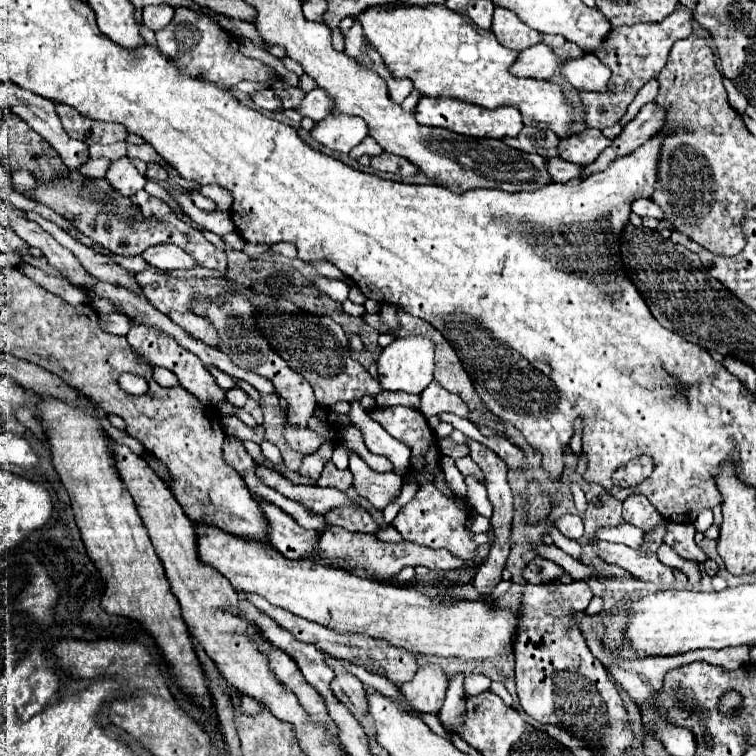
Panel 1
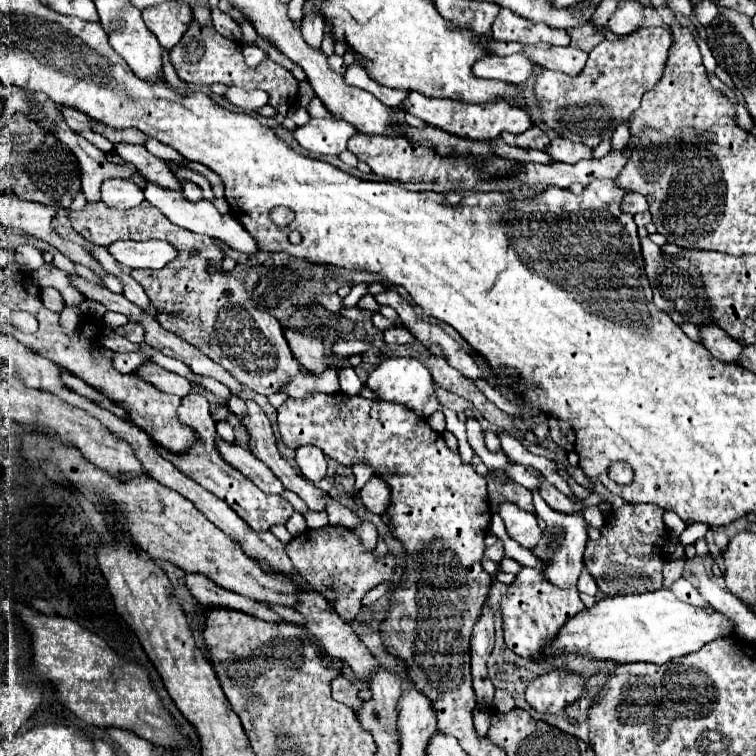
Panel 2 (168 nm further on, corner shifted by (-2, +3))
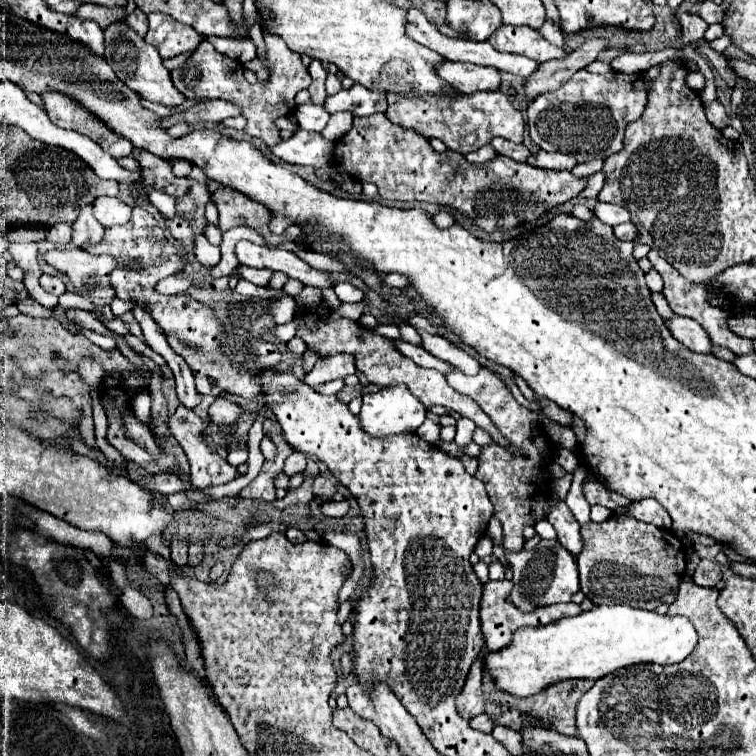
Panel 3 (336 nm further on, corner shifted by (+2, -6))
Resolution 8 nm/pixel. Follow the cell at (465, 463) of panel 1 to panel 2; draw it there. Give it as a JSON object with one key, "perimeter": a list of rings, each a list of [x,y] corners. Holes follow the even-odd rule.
{"perimeter":[[[504,502],[500,506],[500,512],[498,514],[504,520],[506,532],[508,532],[508,536],[512,540],[516,540],[518,544],[522,544],[528,550],[536,546],[536,542],[542,536],[540,528],[538,528],[536,514],[524,512],[524,510],[520,510],[518,506],[514,506],[510,502]]]}

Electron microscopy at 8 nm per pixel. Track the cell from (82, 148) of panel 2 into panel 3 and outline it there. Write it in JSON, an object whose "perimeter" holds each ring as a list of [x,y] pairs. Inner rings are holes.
{"perimeter":[[[84,205],[78,219],[72,225],[72,243],[80,249],[86,249],[92,243],[98,243],[104,235],[104,227],[92,217],[92,205]]]}

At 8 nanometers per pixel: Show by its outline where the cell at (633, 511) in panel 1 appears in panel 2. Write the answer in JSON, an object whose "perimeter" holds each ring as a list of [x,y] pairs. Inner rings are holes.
{"perimeter":[[[624,504],[606,516],[600,540],[588,540],[584,550],[584,566],[600,592],[614,596],[656,592],[662,588],[662,566],[668,560],[666,550],[662,550],[668,542],[660,542],[668,536],[662,514],[664,510],[654,504]]]}

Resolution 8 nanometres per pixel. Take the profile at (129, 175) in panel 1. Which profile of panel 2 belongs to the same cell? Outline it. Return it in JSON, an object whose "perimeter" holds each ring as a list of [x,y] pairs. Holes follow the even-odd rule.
{"perimeter":[[[106,180],[102,188],[102,202],[116,210],[130,210],[144,200],[142,190],[130,180]]]}

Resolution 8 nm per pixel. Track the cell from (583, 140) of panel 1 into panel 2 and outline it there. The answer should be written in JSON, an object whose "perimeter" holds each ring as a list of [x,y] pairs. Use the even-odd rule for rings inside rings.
{"perimeter":[[[554,138],[544,152],[554,160],[554,162],[578,162],[582,158],[592,158],[592,150],[584,144],[574,144],[570,140],[562,140],[562,138]]]}

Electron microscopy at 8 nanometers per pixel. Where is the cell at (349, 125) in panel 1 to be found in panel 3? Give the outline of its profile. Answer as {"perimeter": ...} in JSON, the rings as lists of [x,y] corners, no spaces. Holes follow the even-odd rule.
{"perimeter":[[[298,129],[290,139],[280,141],[276,147],[272,147],[272,153],[288,163],[328,169],[332,165],[334,145],[336,143],[322,137],[322,133]]]}

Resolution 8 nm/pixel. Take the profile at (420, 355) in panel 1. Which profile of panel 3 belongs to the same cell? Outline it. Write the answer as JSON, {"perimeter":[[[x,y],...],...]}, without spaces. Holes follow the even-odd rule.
{"perimeter":[[[390,385],[384,387],[376,393],[366,393],[362,395],[364,403],[360,409],[360,423],[364,427],[364,431],[368,431],[370,435],[390,435],[390,433],[412,433],[416,431],[424,419],[426,419],[426,407],[422,405],[422,401],[418,401],[418,397],[412,395],[412,391],[406,385]]]}

